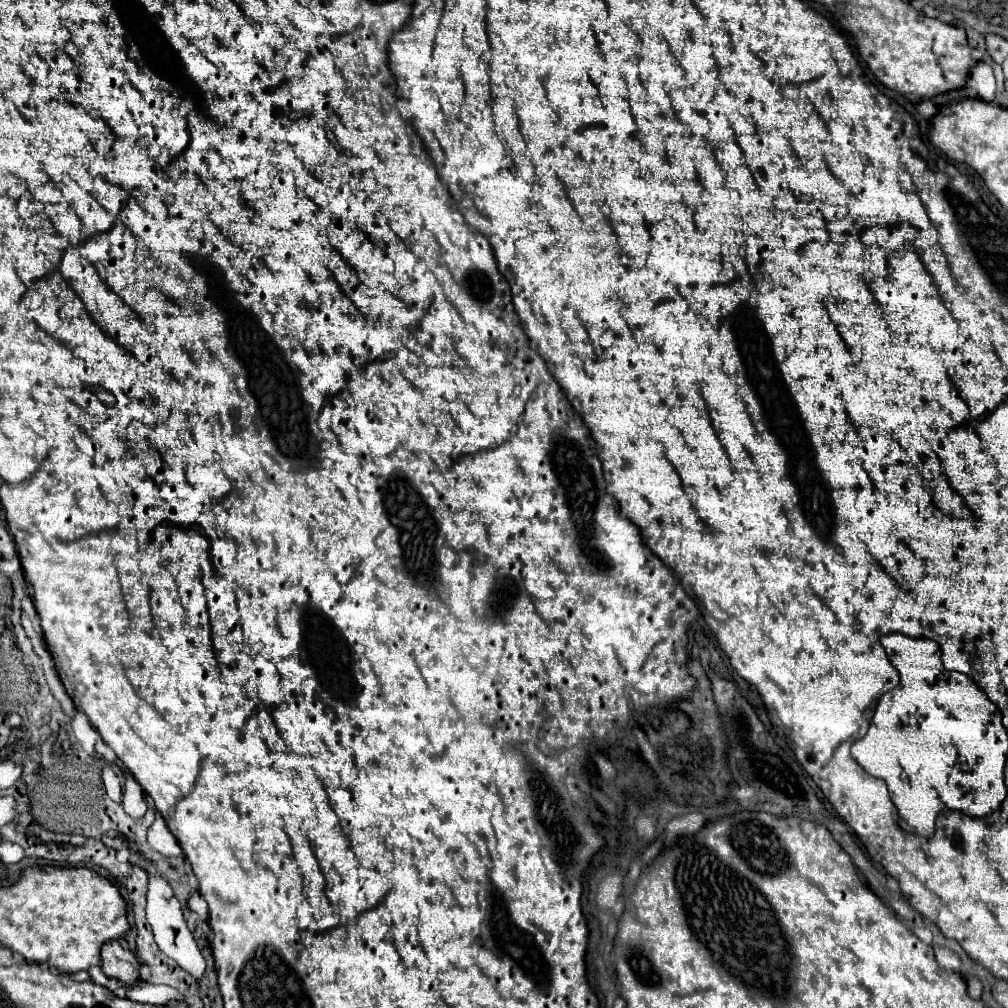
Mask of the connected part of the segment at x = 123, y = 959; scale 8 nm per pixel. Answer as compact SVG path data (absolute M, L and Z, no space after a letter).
M108 941L102 947L102 971L108 977L114 977L126 985L138 983L140 965L138 965L138 971L136 971L136 965L138 965L138 959L130 951L122 949L118 941Z

